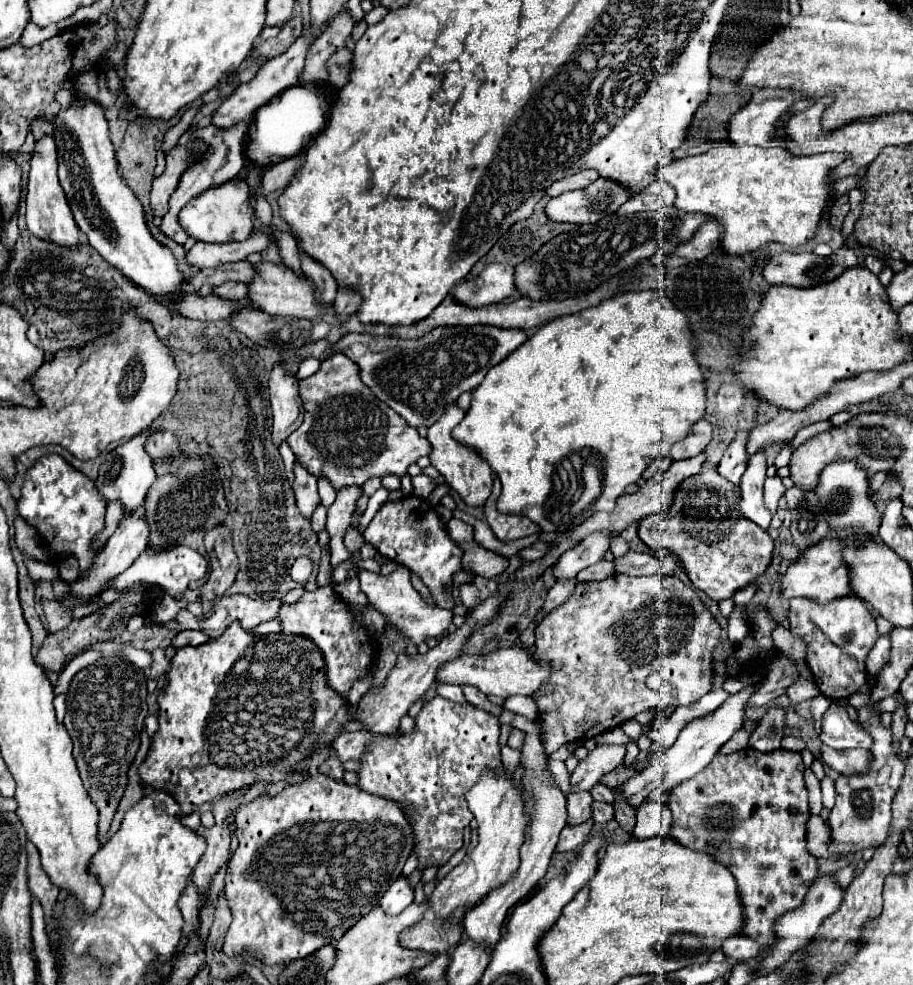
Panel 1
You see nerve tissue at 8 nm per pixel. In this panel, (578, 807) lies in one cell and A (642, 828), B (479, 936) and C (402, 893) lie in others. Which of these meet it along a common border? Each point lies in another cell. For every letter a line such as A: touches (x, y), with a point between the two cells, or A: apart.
A: apart
B: touches (566, 809)
C: apart

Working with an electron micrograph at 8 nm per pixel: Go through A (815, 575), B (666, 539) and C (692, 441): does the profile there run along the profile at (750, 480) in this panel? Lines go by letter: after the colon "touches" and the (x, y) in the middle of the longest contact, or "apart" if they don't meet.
A: apart
B: touches (744, 515)
C: apart

